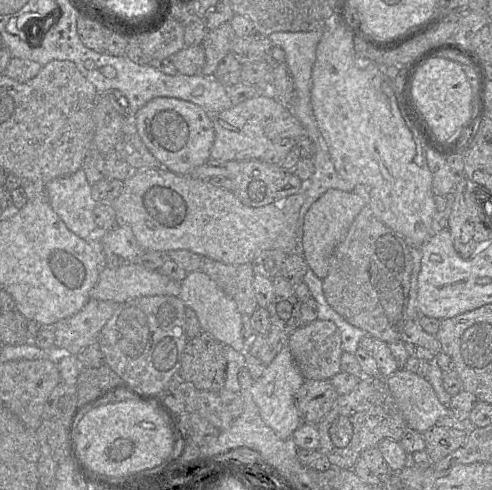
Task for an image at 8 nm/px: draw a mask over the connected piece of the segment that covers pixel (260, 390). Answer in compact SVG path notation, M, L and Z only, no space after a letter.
M284 348L266 366L262 376L253 382L253 400L259 409L263 422L283 440L290 440L292 434L301 425L301 417L295 404L295 394L304 381L305 379L289 348Z

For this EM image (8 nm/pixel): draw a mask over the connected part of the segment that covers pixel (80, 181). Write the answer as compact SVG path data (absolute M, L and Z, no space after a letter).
M82 168L71 175L50 180L45 184L45 189L52 209L71 232L82 239L94 238L100 232L93 215L98 202L92 198L91 185Z

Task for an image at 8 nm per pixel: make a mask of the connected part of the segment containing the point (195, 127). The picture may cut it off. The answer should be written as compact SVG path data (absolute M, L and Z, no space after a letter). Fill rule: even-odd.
M157 97L142 106L134 115L136 130L150 153L159 161L160 165L181 175L190 172L210 159L210 150L214 142L214 129L211 114L200 106L172 97Z

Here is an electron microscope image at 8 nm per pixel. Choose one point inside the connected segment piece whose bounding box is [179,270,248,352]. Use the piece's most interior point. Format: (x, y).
(218, 315)

